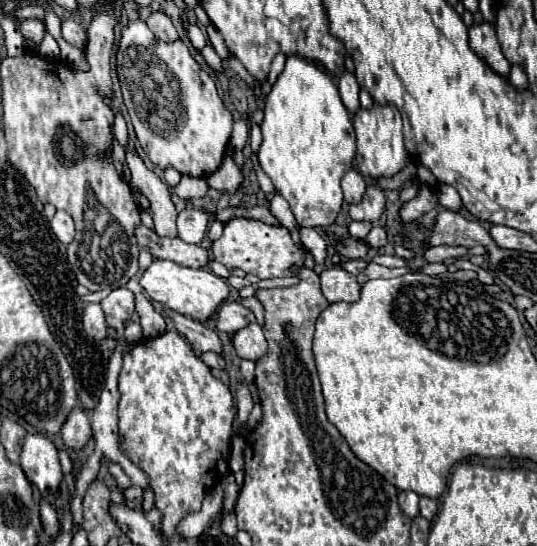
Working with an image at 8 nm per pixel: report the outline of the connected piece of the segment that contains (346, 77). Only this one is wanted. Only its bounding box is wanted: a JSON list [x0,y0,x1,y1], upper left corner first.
[339,72,359,112]

